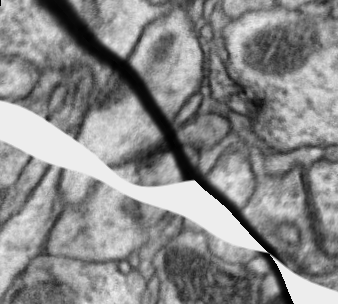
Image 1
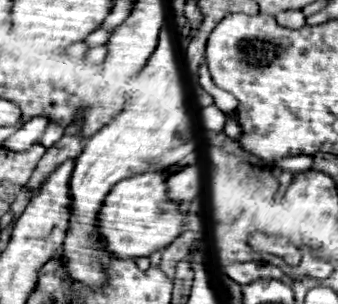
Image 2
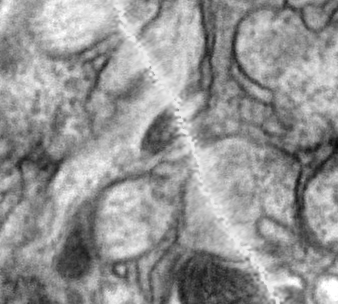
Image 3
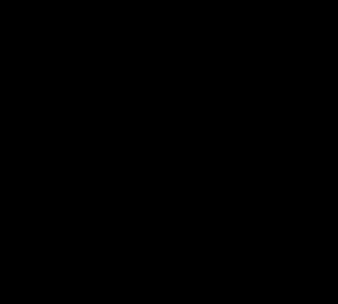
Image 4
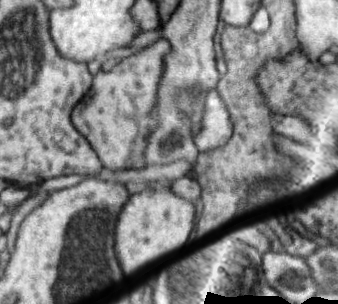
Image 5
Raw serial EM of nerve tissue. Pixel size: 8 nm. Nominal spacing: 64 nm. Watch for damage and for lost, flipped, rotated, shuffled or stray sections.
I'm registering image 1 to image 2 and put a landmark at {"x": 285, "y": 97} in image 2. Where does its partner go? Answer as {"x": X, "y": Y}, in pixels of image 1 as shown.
{"x": 308, "y": 92}

